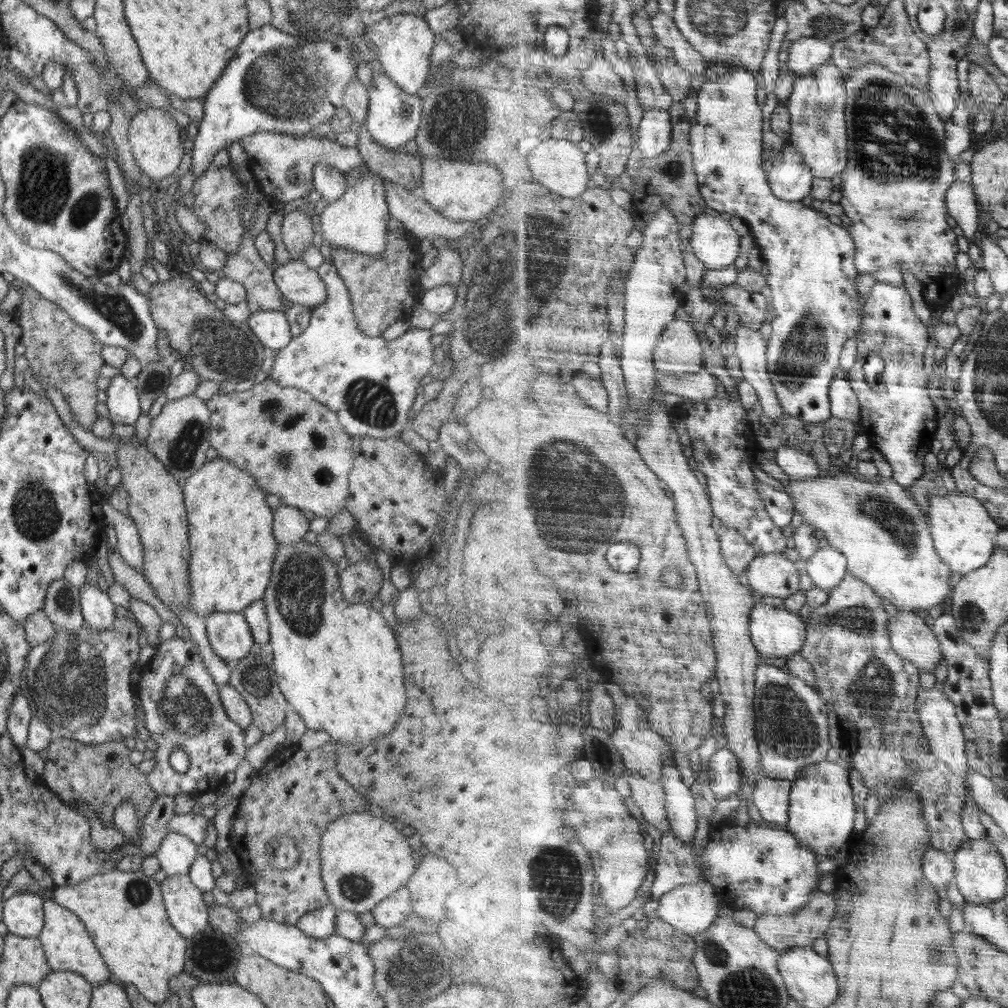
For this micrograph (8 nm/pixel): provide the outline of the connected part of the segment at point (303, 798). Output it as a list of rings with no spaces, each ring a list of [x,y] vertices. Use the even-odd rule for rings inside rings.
[[[330,740],[314,750],[298,747],[277,750],[270,756],[263,768],[253,770],[250,775],[249,788],[240,796],[240,806],[238,806],[233,824],[232,844],[240,858],[239,864],[243,869],[247,884],[251,884],[257,891],[256,904],[260,907],[262,918],[265,920],[296,925],[308,912],[327,906],[330,901],[324,888],[322,873],[320,873],[322,872],[320,838],[326,826],[334,822],[338,816],[350,812],[368,811],[370,800],[358,791],[354,792],[354,787],[336,770],[336,746],[337,742]],[[278,834],[290,836],[296,842],[296,846],[300,848],[298,863],[286,870],[272,870],[270,859],[266,858],[266,842]]]

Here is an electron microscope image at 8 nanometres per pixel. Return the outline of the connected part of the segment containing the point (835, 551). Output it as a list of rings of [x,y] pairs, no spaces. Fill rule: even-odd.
[[[832,544],[825,545],[812,559],[804,564],[814,585],[832,592],[844,582],[849,573],[849,561],[840,549]]]

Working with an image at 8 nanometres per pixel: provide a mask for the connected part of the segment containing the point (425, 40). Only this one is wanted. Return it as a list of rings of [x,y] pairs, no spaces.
[[[410,14],[386,16],[380,22],[368,26],[366,34],[375,46],[376,59],[382,63],[383,74],[394,82],[400,91],[417,96],[428,82],[431,72],[430,58],[436,44],[436,34],[428,28],[426,21]]]

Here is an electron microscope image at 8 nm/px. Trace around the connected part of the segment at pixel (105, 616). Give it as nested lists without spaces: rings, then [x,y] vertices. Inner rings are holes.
[[[87,583],[80,587],[80,607],[84,621],[92,629],[102,631],[114,628],[116,604],[97,585]]]

